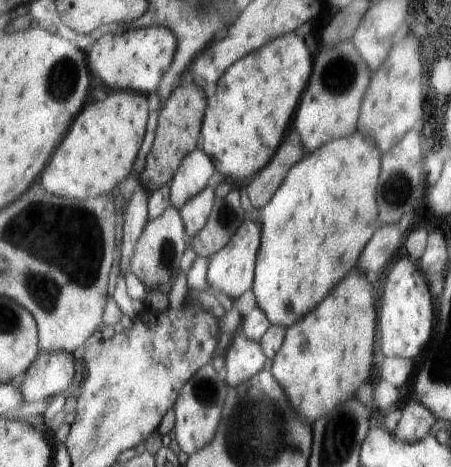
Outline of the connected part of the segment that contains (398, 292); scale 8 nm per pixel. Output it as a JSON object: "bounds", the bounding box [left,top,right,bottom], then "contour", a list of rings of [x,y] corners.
{"bounds":[381,256,435,388],"contour":[[[411,256],[403,258],[389,274],[387,284],[381,294],[381,336],[383,336],[383,350],[389,356],[385,362],[383,376],[389,384],[403,388],[413,370],[415,370],[415,360],[407,358],[417,358],[427,342],[433,336],[435,330],[435,300],[431,294],[425,273],[417,268],[417,264],[411,260]]]}

